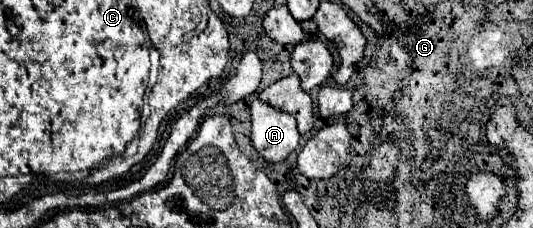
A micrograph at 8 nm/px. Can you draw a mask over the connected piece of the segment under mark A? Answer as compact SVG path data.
M259 98L251 102L251 144L267 162L283 162L299 144L295 118Z

